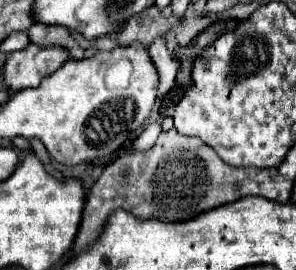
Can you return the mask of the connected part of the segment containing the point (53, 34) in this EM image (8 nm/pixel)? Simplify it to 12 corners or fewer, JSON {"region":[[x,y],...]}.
{"region":[[32,24],[30,42],[62,46],[72,60],[84,48],[62,26]]}

